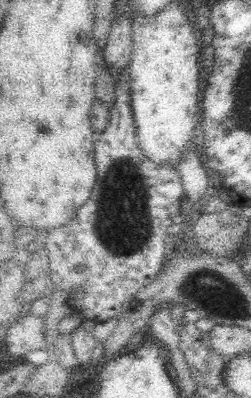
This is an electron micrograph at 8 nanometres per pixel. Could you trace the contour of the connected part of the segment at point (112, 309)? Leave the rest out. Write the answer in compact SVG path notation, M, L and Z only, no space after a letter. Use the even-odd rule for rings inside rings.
M129 67L123 68L116 82L116 102L110 108L110 120L94 145L94 159L97 167L97 183L91 199L77 211L77 215L59 229L53 229L47 237L47 251L51 265L44 263L43 284L61 287L71 299L70 310L76 311L89 321L90 325L101 323L113 317L122 316L129 307L133 296L142 287L149 285L161 271L168 259L170 246L165 245L168 227L173 217L181 215L181 203L185 199L184 183L176 167L171 164L150 161L137 144L137 126L131 108L131 76ZM77 290L77 296L72 294Z

